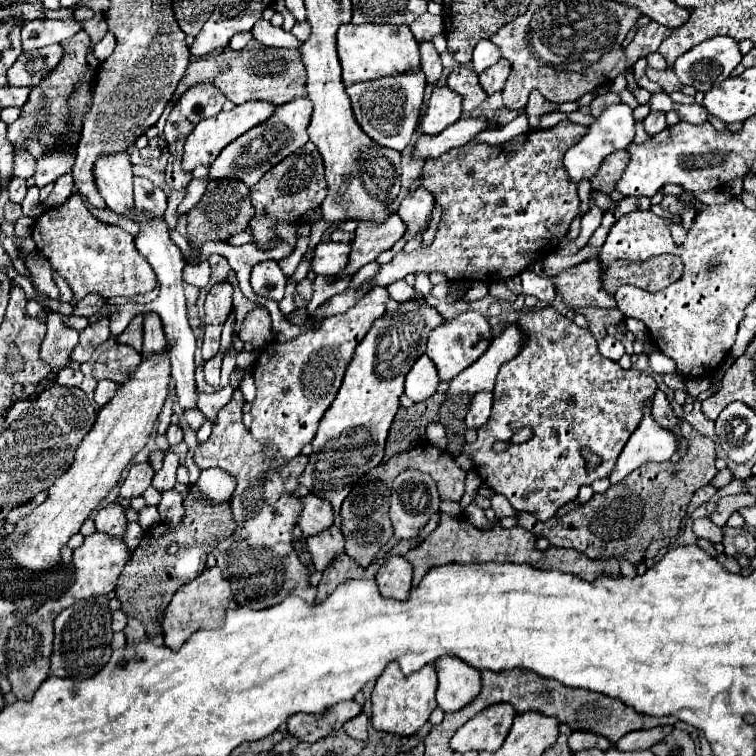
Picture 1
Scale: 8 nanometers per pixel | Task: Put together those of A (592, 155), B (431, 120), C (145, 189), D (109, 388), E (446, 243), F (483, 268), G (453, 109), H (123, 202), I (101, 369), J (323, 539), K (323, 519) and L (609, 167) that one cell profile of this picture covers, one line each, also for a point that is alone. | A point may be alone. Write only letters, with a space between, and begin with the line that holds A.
A
B G
C
D
E F
H
I
J
K
L

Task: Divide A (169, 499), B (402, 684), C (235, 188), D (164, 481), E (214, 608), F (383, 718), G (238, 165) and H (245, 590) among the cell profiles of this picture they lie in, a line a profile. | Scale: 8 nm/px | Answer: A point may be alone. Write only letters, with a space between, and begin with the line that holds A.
A
B F
C
D
E
G
H

